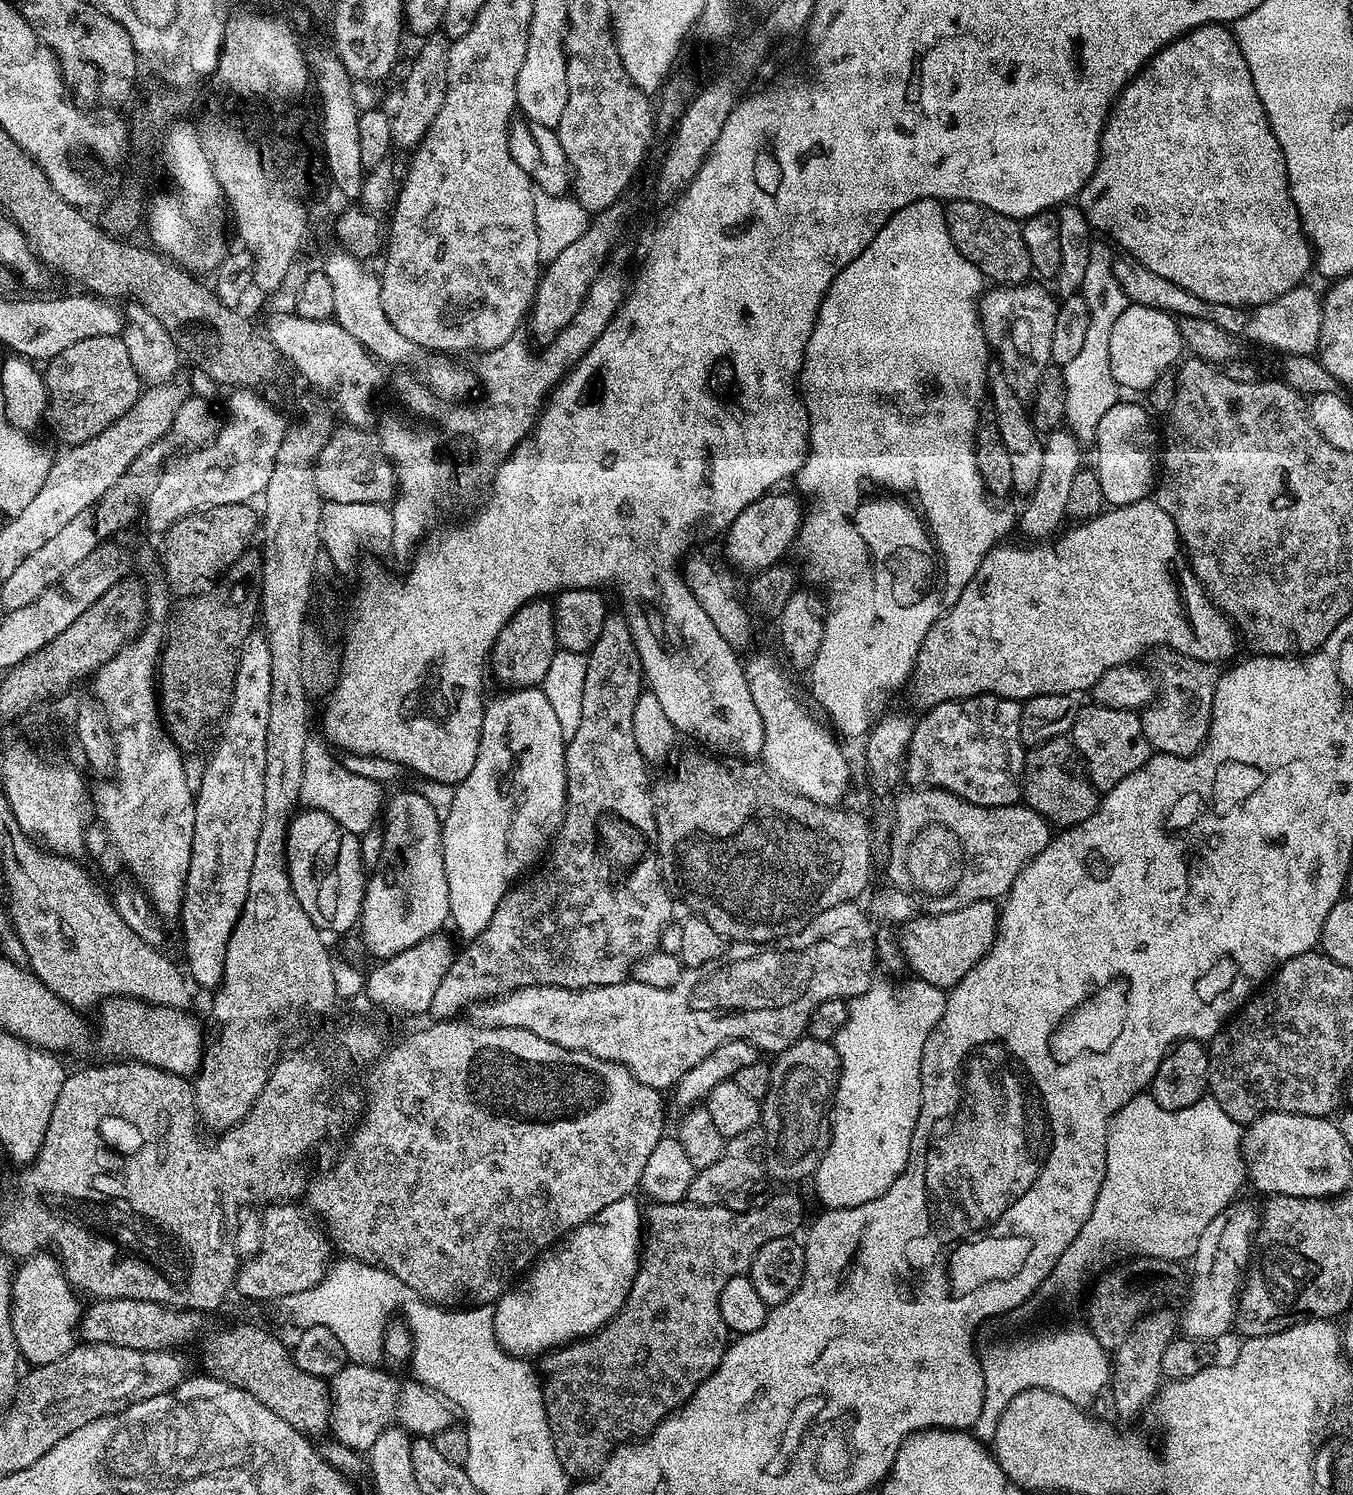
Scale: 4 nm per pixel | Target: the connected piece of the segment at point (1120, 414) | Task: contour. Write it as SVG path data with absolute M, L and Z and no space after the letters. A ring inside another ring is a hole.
M1118 402L1110 406L1096 431L1094 467L1102 482L1105 501L1112 506L1149 499L1158 476L1158 432L1152 429L1149 409L1140 404Z

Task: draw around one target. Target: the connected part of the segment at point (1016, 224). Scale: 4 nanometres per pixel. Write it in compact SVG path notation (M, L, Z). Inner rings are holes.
M954 200L945 207L944 221L948 227L950 238L956 249L970 261L993 285L1029 283L1033 275L1030 253L1026 250L1026 242L1022 238L1021 221L1010 218L1006 214L998 214L998 210L990 210L978 202Z

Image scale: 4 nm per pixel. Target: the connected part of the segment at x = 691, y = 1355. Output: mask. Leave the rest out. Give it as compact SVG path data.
M777 1191L771 1198L766 1202L766 1206L758 1206L754 1210L746 1210L745 1212L735 1212L734 1210L730 1210L729 1208L724 1207L723 1204L693 1204L691 1202L681 1202L679 1204L658 1204L653 1203L651 1205L652 1209L647 1209L646 1212L646 1231L642 1236L642 1251L640 1253L640 1269L636 1272L636 1277L634 1278L634 1282L630 1286L630 1290L626 1294L626 1298L624 1299L624 1304L621 1306L616 1312L616 1316L608 1321L607 1324L604 1325L603 1328L598 1332L592 1333L591 1336L586 1336L578 1340L572 1341L571 1344L561 1344L541 1355L539 1357L540 1360L540 1368L538 1364L538 1372L542 1377L542 1403L544 1409L546 1410L546 1418L548 1419L548 1425L550 1426L550 1434L554 1438L554 1450L558 1454L558 1462L562 1462L562 1470L566 1470L566 1474L570 1478L587 1478L589 1476L596 1475L598 1469L603 1465L604 1461L608 1459L609 1456L612 1455L613 1452L616 1451L617 1448L622 1444L626 1444L629 1442L635 1442L645 1436L648 1435L649 1432L653 1432L655 1428L661 1424L661 1422L667 1418L667 1416L671 1416L673 1412L676 1411L677 1408L683 1406L683 1404L688 1401L692 1395L694 1394L694 1390L698 1390L698 1386L700 1383L706 1378L710 1378L710 1374L712 1371L716 1369L716 1367L722 1362L722 1358L724 1357L724 1352L728 1349L730 1343L730 1333L728 1327L726 1326L726 1322L722 1322L722 1310L720 1309L720 1295L722 1294L722 1286L726 1286L726 1282L730 1282L730 1278L734 1278L735 1276L745 1275L751 1269L752 1263L754 1262L754 1258L758 1254L758 1250L762 1250L762 1246L766 1246L766 1242L770 1242L774 1238L782 1238L783 1236L796 1236L799 1233L800 1223L801 1228L805 1223L804 1220L804 1204L799 1200L798 1197L795 1196L792 1192L780 1192Z

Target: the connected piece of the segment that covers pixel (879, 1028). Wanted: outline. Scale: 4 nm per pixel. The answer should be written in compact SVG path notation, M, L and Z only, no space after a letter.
M909 979L909 984L905 988L900 988L895 992L888 984L869 983L868 989L862 994L853 996L848 1001L848 1017L842 1030L838 1030L835 1038L836 1053L840 1059L840 1080L836 1084L836 1094L834 1097L834 1107L831 1109L832 1117L832 1141L822 1158L822 1162L816 1167L814 1181L816 1180L816 1194L824 1203L825 1209L849 1208L850 1206L862 1206L862 1202L870 1202L878 1198L902 1174L902 1170L908 1161L910 1154L910 1138L914 1134L914 1126L918 1122L920 1113L920 1067L922 1066L922 1050L926 1046L926 1038L936 1029L936 1023L942 1018L946 1010L948 997L945 989L938 986L930 986L925 980Z

